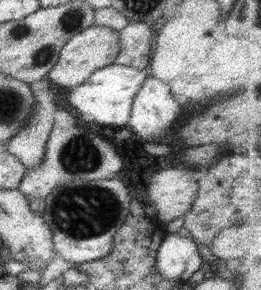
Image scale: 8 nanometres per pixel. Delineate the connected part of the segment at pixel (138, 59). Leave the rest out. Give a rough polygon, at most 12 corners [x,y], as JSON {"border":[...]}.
{"border":[[128,22],[113,63],[148,68],[155,42],[150,26]]}

